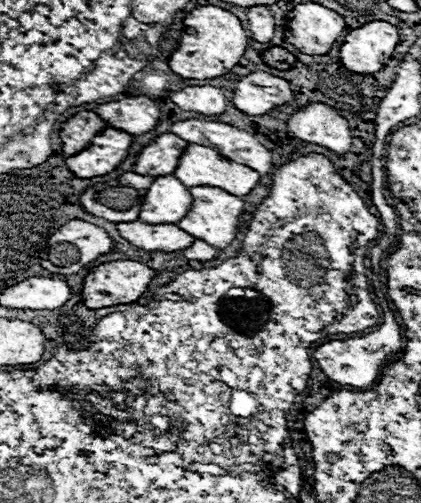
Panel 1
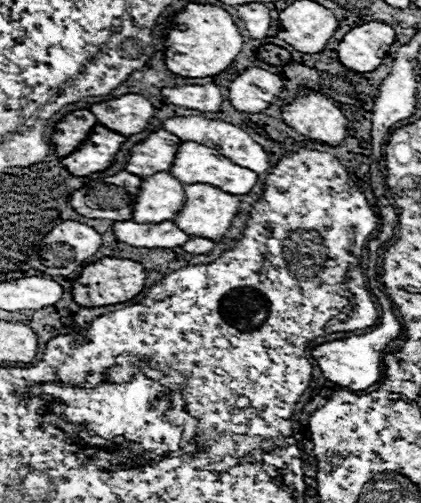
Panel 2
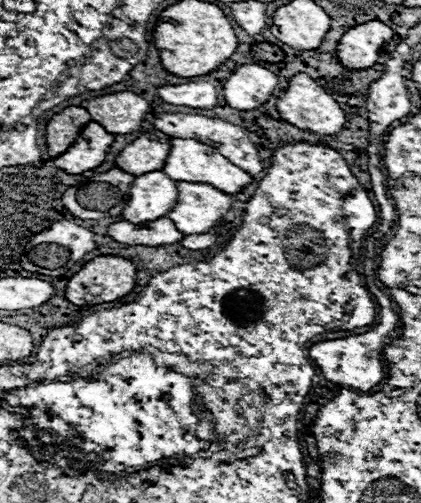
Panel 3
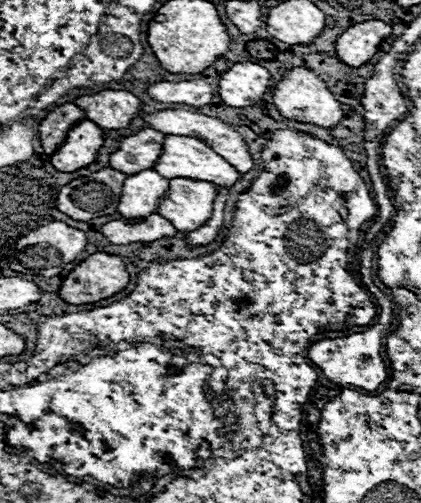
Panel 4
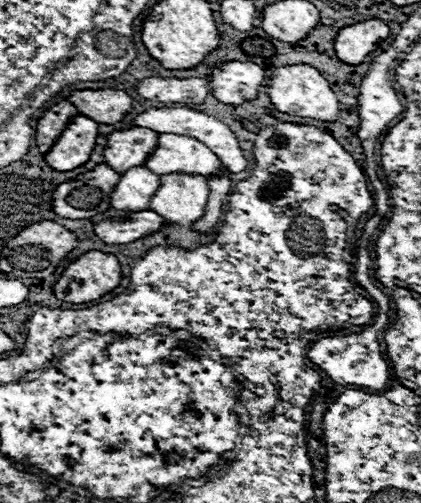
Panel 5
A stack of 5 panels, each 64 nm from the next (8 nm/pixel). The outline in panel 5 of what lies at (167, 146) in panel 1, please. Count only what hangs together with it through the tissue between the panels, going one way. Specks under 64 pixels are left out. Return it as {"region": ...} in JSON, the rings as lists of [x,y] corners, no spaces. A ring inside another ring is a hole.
{"region":[[[140,126],[112,132],[108,136],[104,160],[118,174],[124,174],[136,166],[144,166],[146,158],[158,146],[158,136],[160,136],[158,132],[148,130],[148,128],[140,128]]]}

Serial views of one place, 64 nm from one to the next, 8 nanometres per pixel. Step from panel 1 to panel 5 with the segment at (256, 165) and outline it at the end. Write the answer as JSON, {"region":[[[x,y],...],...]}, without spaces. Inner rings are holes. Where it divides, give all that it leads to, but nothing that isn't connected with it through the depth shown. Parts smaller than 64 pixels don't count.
{"region":[[[152,108],[152,110],[146,110],[142,112],[140,116],[134,118],[134,124],[136,126],[144,126],[144,128],[150,128],[150,130],[156,130],[160,134],[180,134],[180,136],[192,136],[200,142],[204,142],[214,154],[220,156],[220,160],[224,162],[224,166],[228,166],[234,174],[236,172],[242,172],[248,168],[248,160],[238,144],[238,138],[236,134],[224,124],[220,122],[218,118],[214,116],[208,116],[204,112],[198,112],[198,110],[190,110],[190,108]]]}

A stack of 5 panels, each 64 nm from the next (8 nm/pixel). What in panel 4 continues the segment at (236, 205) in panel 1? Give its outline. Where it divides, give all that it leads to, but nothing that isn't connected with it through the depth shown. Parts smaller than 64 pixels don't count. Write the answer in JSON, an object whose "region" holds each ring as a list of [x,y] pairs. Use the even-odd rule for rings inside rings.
{"region":[[[174,178],[170,180],[172,194],[160,206],[160,214],[172,222],[178,232],[194,232],[206,224],[214,210],[216,188],[202,180]]]}

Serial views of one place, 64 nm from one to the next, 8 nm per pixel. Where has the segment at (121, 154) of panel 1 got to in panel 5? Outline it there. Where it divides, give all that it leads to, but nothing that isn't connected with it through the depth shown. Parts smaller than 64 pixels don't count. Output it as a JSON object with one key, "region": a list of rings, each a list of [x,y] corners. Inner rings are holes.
{"region":[[[78,114],[64,128],[54,148],[50,148],[50,152],[46,154],[46,162],[60,172],[74,170],[90,160],[90,154],[96,146],[96,138],[98,138],[98,124]]]}

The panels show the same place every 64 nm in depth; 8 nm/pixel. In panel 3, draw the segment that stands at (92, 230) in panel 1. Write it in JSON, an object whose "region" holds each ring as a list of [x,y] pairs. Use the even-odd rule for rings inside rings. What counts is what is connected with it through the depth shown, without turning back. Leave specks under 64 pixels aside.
{"region":[[[62,220],[62,222],[56,222],[52,224],[52,228],[44,230],[44,232],[38,232],[30,244],[34,244],[36,248],[40,244],[58,244],[62,248],[68,248],[70,256],[68,256],[68,264],[58,268],[58,270],[48,270],[52,276],[64,276],[64,270],[70,268],[72,264],[76,264],[84,254],[92,252],[96,248],[96,242],[94,242],[94,232],[84,228],[84,226],[78,226],[78,224],[72,224],[68,220]]]}

